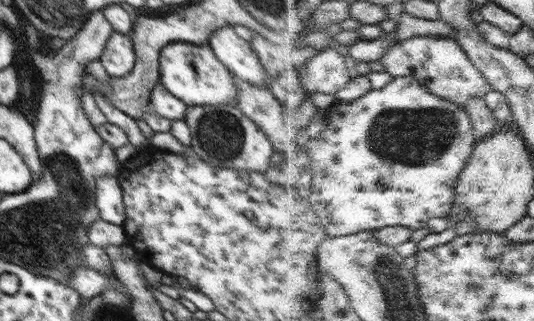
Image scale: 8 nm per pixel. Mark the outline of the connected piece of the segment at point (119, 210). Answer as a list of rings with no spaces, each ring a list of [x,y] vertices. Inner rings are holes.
[[[116,177],[97,178],[96,207],[106,222],[122,226],[126,221],[123,190]]]

